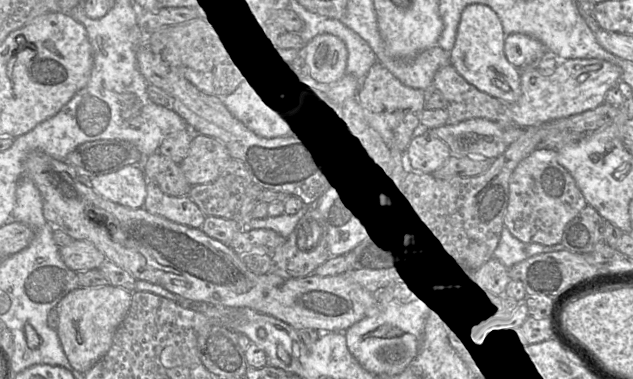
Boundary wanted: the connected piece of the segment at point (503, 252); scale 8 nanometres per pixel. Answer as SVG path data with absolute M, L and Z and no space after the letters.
M503 228L493 257L499 260L507 269L534 255L546 252L566 250L561 244L544 246L537 243L524 243L516 239L507 228Z

